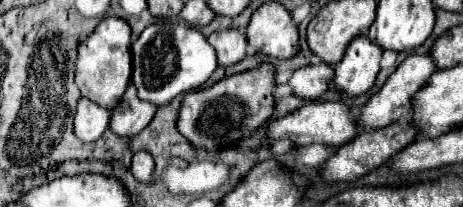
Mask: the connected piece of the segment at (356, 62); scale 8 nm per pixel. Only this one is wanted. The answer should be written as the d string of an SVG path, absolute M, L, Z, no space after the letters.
M357 36L347 46L343 60L335 64L335 90L349 98L367 92L379 74L381 54L383 52L379 52L379 48L375 48L365 36Z

